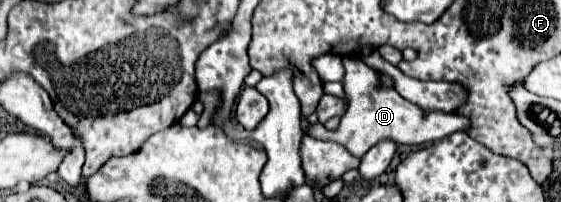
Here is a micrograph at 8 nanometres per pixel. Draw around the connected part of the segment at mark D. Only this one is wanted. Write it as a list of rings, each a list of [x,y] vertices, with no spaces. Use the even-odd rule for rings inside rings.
[[[360,58],[358,60],[344,60],[344,90],[348,96],[348,108],[340,120],[340,126],[330,132],[322,124],[310,126],[308,136],[312,134],[314,138],[320,140],[332,140],[342,144],[352,156],[360,158],[364,152],[368,152],[372,146],[376,146],[380,140],[394,140],[396,144],[430,144],[436,140],[446,138],[452,132],[458,130],[468,130],[470,128],[470,118],[460,116],[460,114],[446,114],[440,110],[422,110],[416,104],[406,102],[394,88],[378,88],[378,76],[376,72],[364,64]]]

